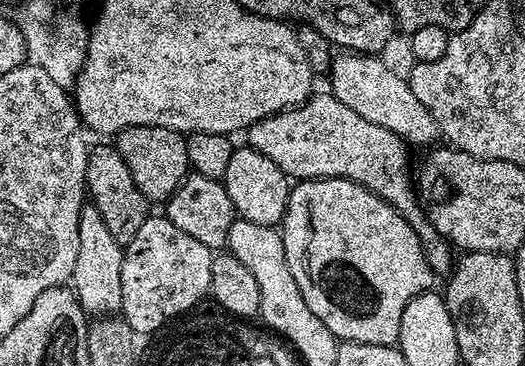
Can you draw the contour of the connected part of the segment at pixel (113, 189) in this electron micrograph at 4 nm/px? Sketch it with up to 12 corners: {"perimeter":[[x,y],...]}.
{"perimeter":[[92,145],[85,176],[90,205],[113,240],[137,236],[149,216],[114,145]]}

